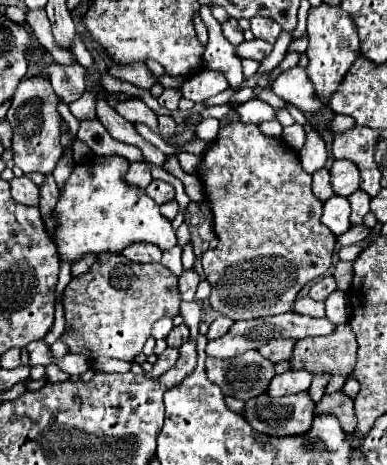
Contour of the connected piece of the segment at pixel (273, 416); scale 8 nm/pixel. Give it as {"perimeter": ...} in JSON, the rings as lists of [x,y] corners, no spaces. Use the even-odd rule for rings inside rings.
{"perimeter":[[[308,393],[288,397],[254,397],[246,401],[246,421],[258,433],[272,437],[296,437],[310,431],[314,419],[314,403]]]}

